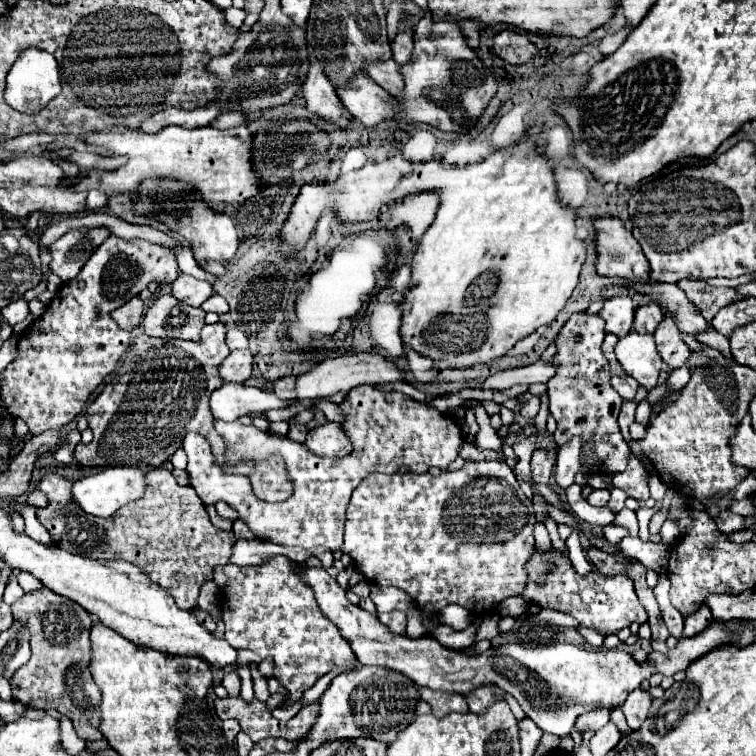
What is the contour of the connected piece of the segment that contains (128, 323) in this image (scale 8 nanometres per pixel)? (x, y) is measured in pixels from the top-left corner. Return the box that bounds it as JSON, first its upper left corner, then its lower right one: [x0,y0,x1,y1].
[110,298,142,330]

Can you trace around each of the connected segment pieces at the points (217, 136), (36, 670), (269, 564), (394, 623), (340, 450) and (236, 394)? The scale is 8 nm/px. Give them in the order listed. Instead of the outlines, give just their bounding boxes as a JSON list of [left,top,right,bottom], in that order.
[[76,126,264,202],[10,588,100,740],[214,556,356,708],[378,610,406,634],[304,422,350,458],[210,382,286,422]]

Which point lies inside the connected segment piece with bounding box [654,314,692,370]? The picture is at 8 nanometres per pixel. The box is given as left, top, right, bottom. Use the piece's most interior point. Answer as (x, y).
(672, 348)

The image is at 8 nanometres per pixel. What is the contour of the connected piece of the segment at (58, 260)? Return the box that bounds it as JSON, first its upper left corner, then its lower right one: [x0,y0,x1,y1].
[48,228,112,282]

